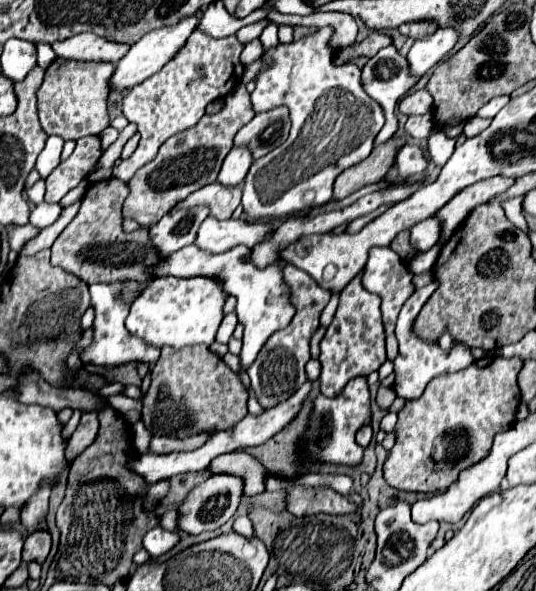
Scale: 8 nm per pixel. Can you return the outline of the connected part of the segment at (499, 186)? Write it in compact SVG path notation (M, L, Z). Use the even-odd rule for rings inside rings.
M496 176L496 178L482 180L478 184L472 184L472 186L464 188L462 192L458 192L448 204L444 204L444 208L440 208L436 212L436 216L442 220L442 226L444 226L442 228L444 238L450 238L454 234L454 230L460 226L462 220L466 220L470 210L474 210L478 204L488 202L496 194L506 192L512 184L514 184L514 178L498 178Z

